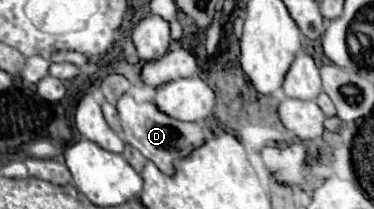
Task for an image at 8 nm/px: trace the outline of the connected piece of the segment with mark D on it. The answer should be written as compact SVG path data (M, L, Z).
M125 93L117 101L117 111L121 117L125 141L129 145L133 145L135 149L139 149L149 161L153 161L167 175L173 175L173 161L177 157L189 155L195 147L199 147L205 141L203 129L197 123L183 123L177 119L171 119L165 113L161 113L155 107L155 103L151 103L151 101L137 103L129 93Z

